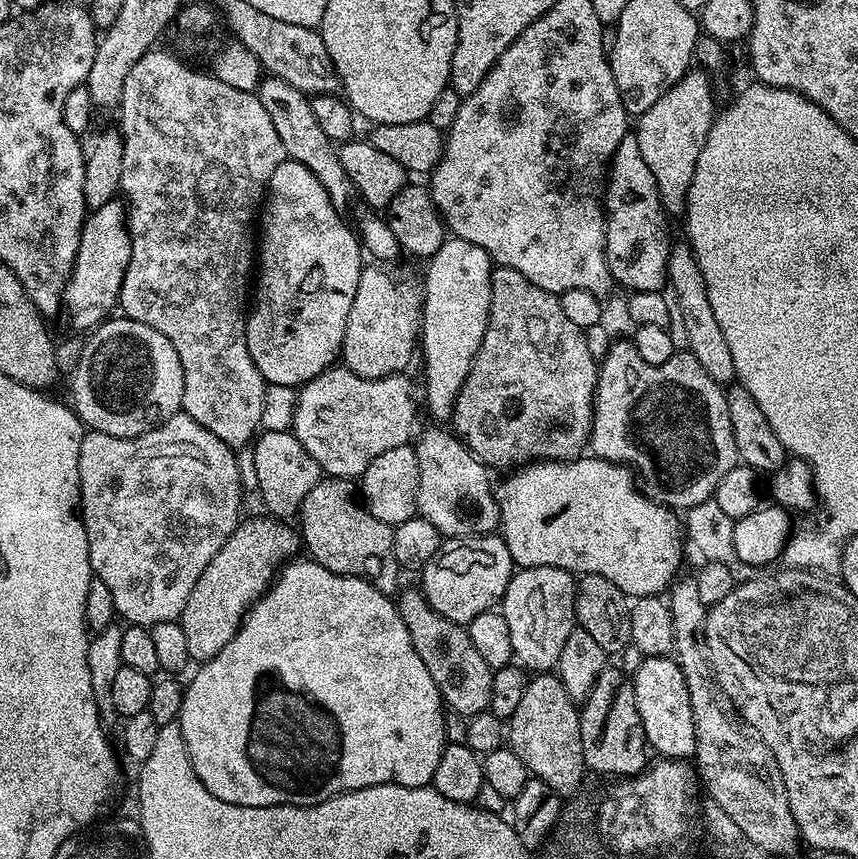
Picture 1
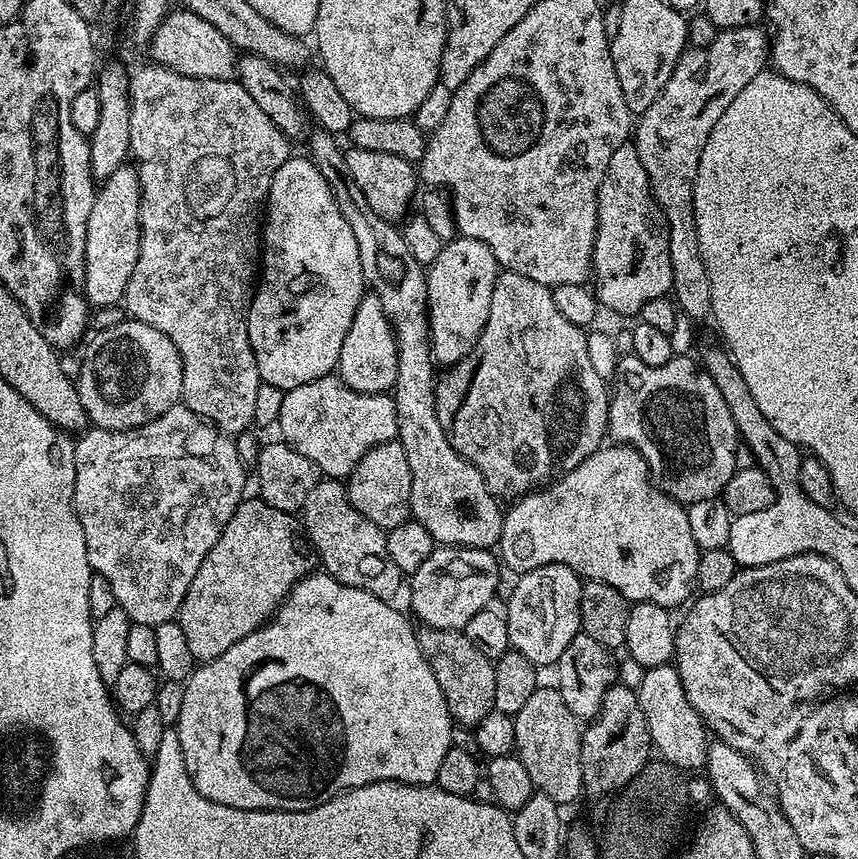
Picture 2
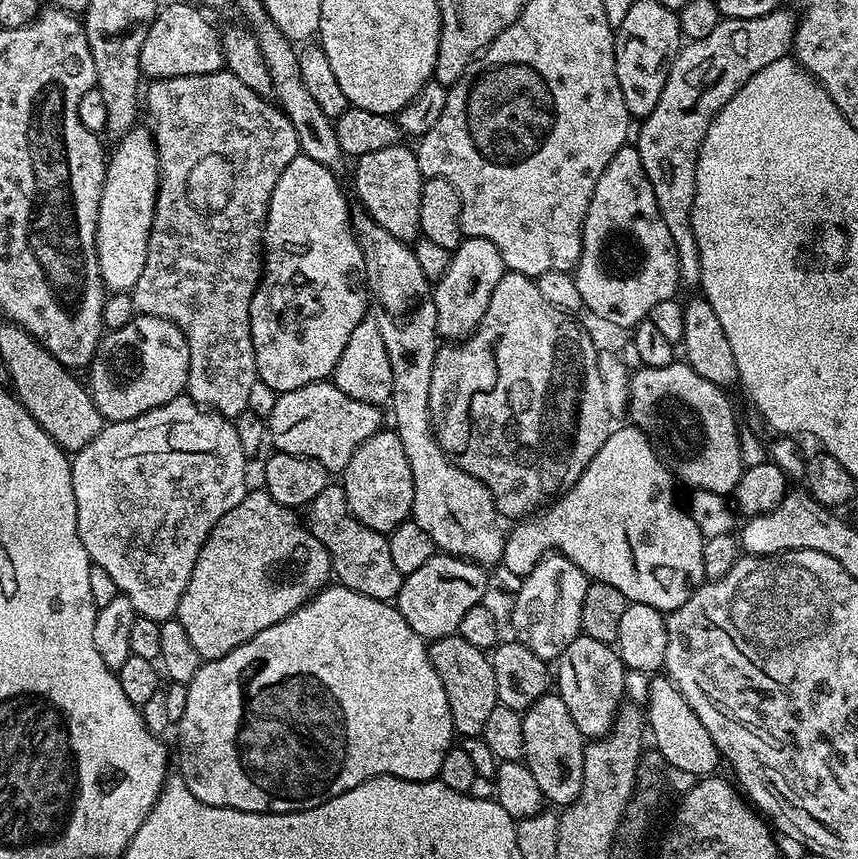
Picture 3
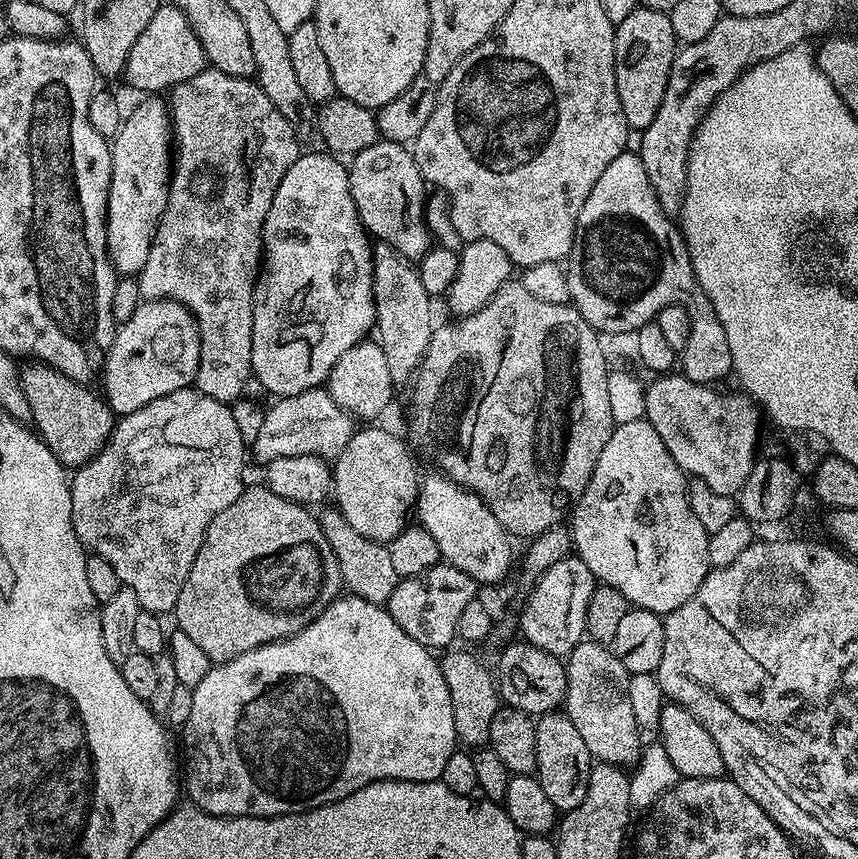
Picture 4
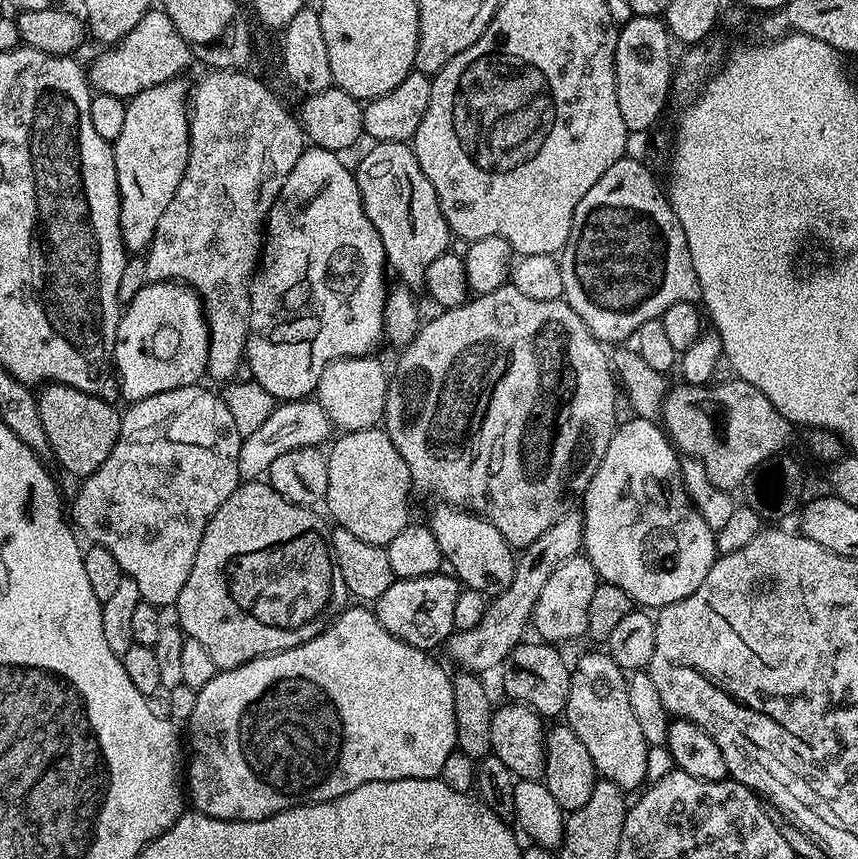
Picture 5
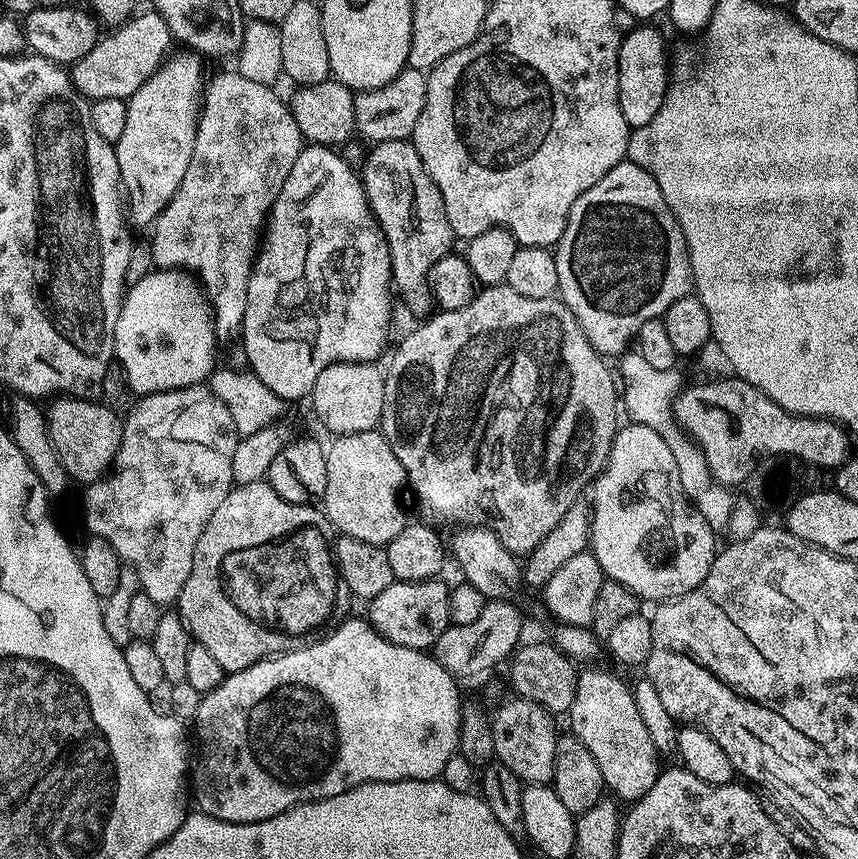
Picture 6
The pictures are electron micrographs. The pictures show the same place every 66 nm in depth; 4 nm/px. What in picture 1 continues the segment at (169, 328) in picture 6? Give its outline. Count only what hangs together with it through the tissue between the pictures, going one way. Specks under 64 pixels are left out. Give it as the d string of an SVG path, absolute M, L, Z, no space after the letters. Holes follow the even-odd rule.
M109 318L91 329L87 337L89 340L85 342L76 360L76 369L72 372L70 404L85 429L110 434L114 438L134 438L157 428L183 409L184 375L182 362L178 362L178 350L170 346L170 338L166 338L166 334L158 334L158 330L142 322L127 318L116 319Z

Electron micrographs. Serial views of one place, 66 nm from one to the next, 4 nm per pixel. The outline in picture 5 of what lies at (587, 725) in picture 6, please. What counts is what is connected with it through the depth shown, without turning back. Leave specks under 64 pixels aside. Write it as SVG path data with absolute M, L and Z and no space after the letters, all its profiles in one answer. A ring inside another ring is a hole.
M600 652L586 653L571 669L570 698L563 715L574 734L578 734L582 746L586 746L597 773L603 779L614 782L622 790L639 789L649 779L650 746L646 738L642 738L638 718L634 718L634 710L630 707L624 669L619 668L611 656Z

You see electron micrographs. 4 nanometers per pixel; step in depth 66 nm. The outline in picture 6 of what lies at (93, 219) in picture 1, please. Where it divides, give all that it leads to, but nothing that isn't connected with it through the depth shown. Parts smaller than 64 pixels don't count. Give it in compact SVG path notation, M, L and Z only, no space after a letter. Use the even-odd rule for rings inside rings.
M182 52L181 56L165 59L160 69L127 99L126 127L114 147L120 182L126 193L126 212L133 225L151 225L155 221L170 198L176 196L178 186L182 186L186 166L190 166L190 154L194 154L206 75L196 52Z

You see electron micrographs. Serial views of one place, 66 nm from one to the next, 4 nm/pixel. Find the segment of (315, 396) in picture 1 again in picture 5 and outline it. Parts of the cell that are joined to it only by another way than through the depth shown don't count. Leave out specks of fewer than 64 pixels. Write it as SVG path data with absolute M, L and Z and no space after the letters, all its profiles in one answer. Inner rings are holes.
M315 398L277 403L270 418L266 418L266 422L262 422L262 426L254 430L254 434L243 437L240 441L238 470L241 477L248 482L259 481L267 473L270 462L274 462L274 458L286 454L289 450L315 448L323 445L323 440L328 435L331 437L333 432L332 421L328 419L326 410L322 410L322 406Z

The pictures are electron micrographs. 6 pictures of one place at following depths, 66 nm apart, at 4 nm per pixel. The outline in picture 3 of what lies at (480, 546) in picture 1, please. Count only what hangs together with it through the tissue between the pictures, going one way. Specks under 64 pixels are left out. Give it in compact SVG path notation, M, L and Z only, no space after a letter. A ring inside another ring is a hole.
M434 555L430 562L414 570L414 574L404 577L394 603L402 618L406 618L410 630L414 630L414 634L421 636L424 641L457 635L466 610L485 599L488 576L484 572L487 571L481 565L473 560L465 560L463 556Z

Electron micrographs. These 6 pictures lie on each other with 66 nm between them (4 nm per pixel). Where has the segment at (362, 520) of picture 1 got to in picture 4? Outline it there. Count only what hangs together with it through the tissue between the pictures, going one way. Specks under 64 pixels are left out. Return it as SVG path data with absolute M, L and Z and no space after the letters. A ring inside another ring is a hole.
M339 510L319 513L322 534L326 534L326 542L330 542L330 550L334 550L334 558L338 558L338 570L343 587L353 596L360 596L366 602L387 605L390 594L400 585L401 576L394 570L387 543L362 538L350 522Z

